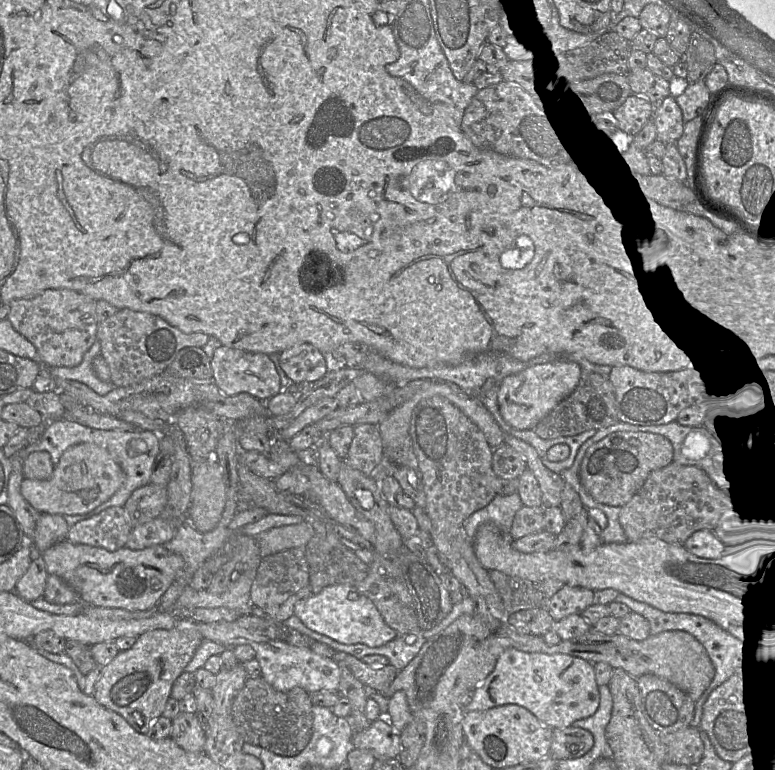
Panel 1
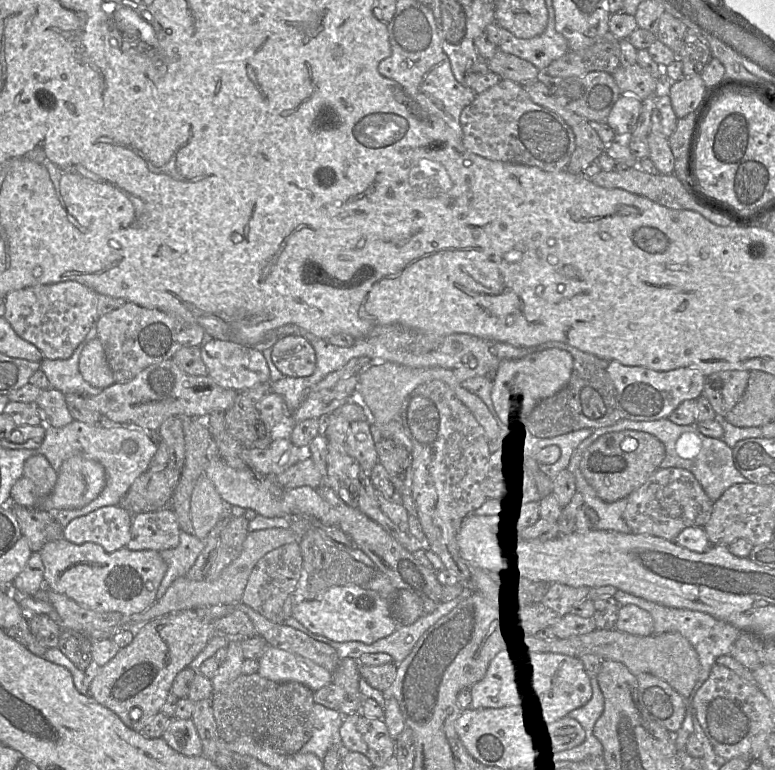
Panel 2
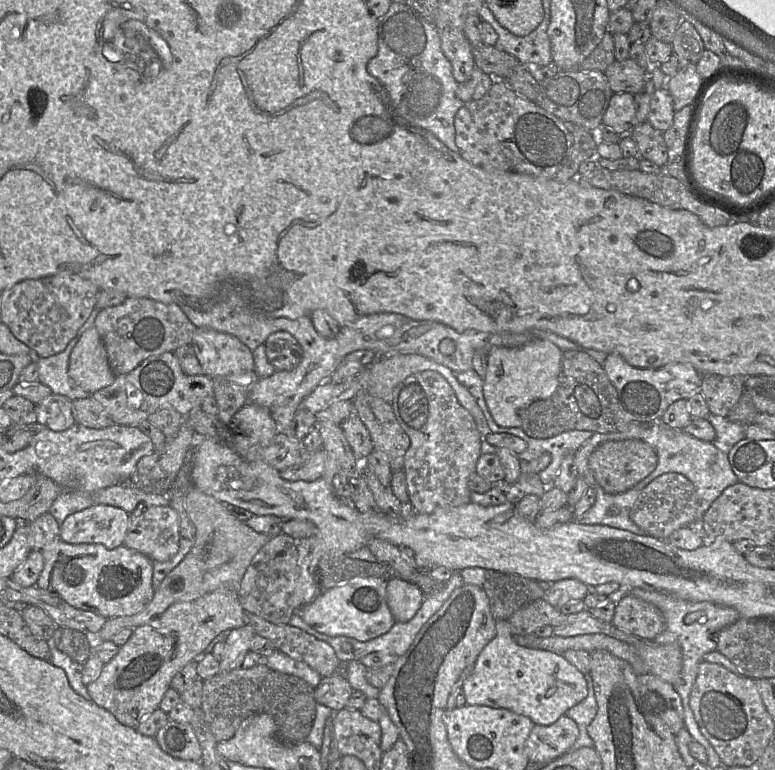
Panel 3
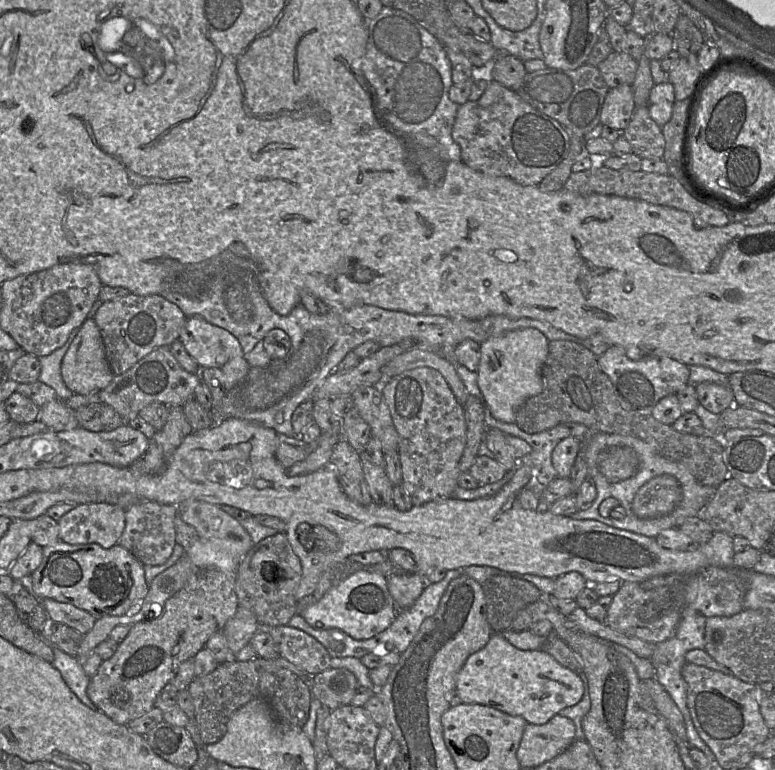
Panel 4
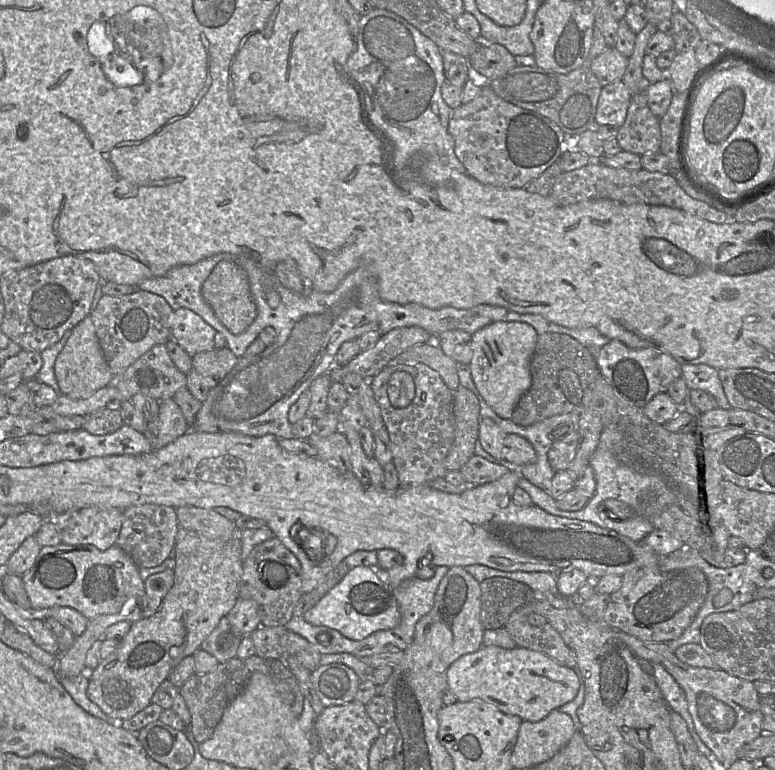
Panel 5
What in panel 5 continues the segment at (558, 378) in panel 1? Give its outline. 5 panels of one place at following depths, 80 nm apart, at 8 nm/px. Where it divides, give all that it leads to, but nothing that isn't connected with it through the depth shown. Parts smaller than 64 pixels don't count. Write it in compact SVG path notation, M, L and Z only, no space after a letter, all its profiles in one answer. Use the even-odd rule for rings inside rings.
M494 322L471 335L473 357L469 364L474 384L488 406L503 419L511 419L521 396L531 386L530 361L538 333L523 322Z

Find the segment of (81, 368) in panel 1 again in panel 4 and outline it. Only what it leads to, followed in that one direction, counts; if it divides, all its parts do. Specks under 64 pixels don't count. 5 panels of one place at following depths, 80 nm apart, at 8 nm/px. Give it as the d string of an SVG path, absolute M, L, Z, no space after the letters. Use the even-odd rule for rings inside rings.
M79 328L72 330L69 334L68 340L62 347L56 349L49 355L39 357L40 374L38 380L54 389L57 398L62 401L66 401L74 395L63 381L61 375L61 364L71 342L77 335L77 331L79 331Z

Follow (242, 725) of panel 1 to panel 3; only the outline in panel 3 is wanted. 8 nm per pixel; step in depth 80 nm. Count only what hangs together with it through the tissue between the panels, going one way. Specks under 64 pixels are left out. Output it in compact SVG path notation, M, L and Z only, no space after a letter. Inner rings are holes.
M264 662L251 668L237 668L203 680L201 709L217 743L231 739L243 720L254 714L271 716L275 737L294 745L306 740L316 715L314 688L293 675L270 669Z

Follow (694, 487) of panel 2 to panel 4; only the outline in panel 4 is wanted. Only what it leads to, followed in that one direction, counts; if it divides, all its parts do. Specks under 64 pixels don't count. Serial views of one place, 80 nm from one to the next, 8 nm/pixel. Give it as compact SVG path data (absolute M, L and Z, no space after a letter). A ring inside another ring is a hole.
M663 474L652 478L637 490L632 511L642 519L657 518L671 513L681 500L682 488L678 480Z

